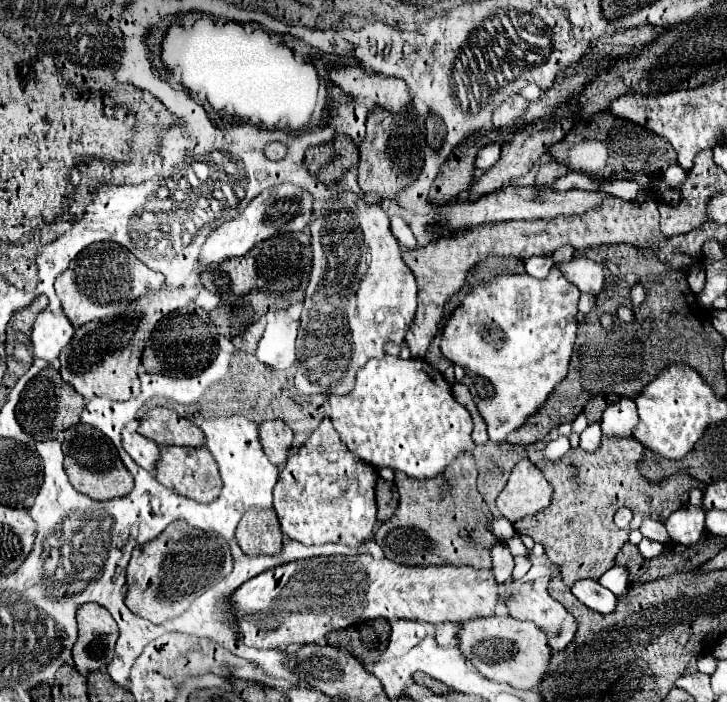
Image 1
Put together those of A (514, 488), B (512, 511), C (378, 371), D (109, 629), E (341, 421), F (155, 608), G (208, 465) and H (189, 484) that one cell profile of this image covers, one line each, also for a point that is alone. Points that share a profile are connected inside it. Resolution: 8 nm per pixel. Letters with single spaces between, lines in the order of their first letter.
A B
C E
D
F
G H

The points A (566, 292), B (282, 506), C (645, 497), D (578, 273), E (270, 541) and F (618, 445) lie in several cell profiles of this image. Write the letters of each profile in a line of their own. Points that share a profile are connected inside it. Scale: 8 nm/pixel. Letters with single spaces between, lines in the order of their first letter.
A
B
C F
D
E

